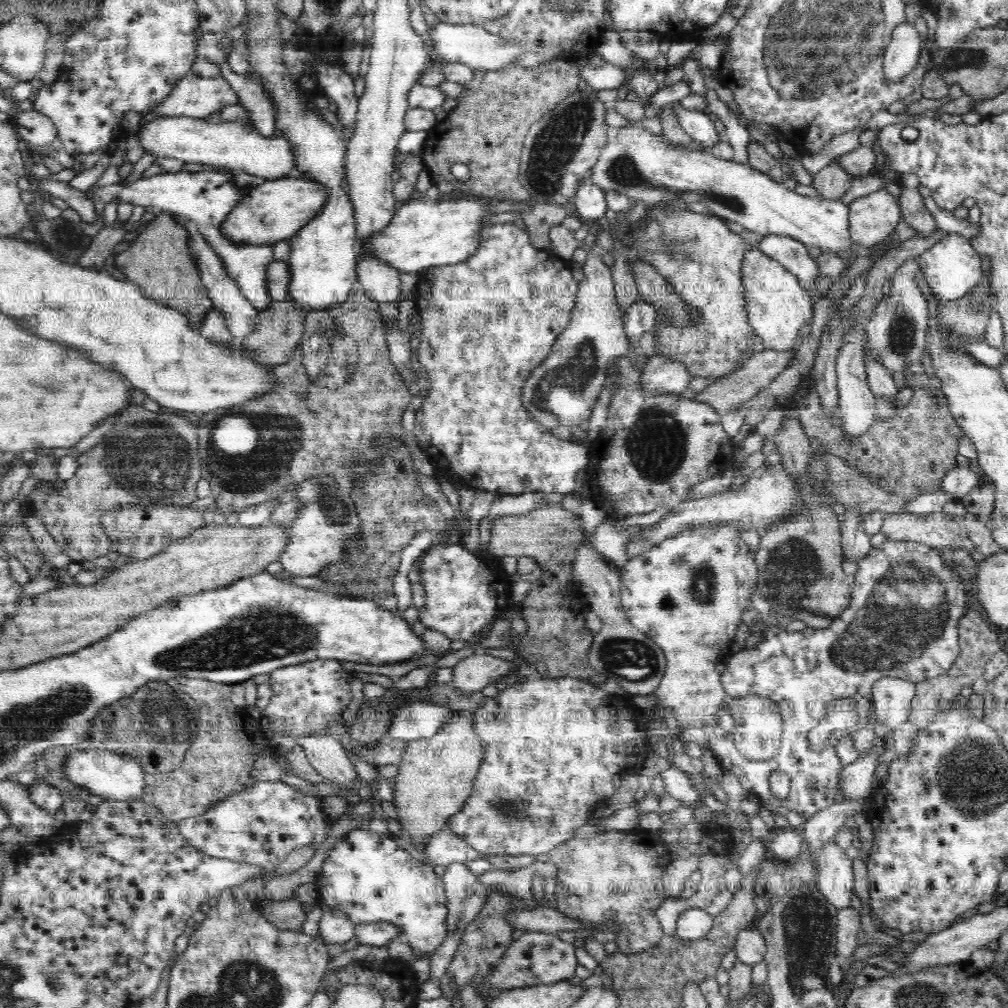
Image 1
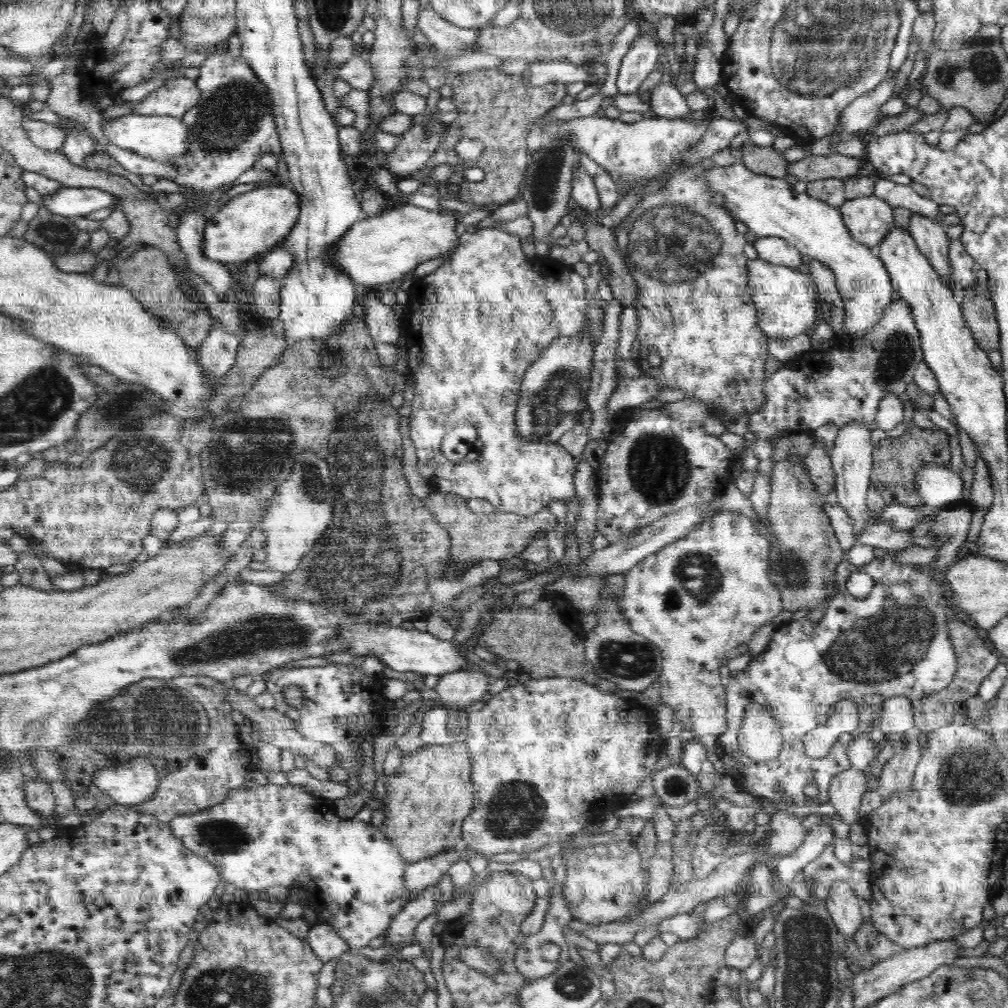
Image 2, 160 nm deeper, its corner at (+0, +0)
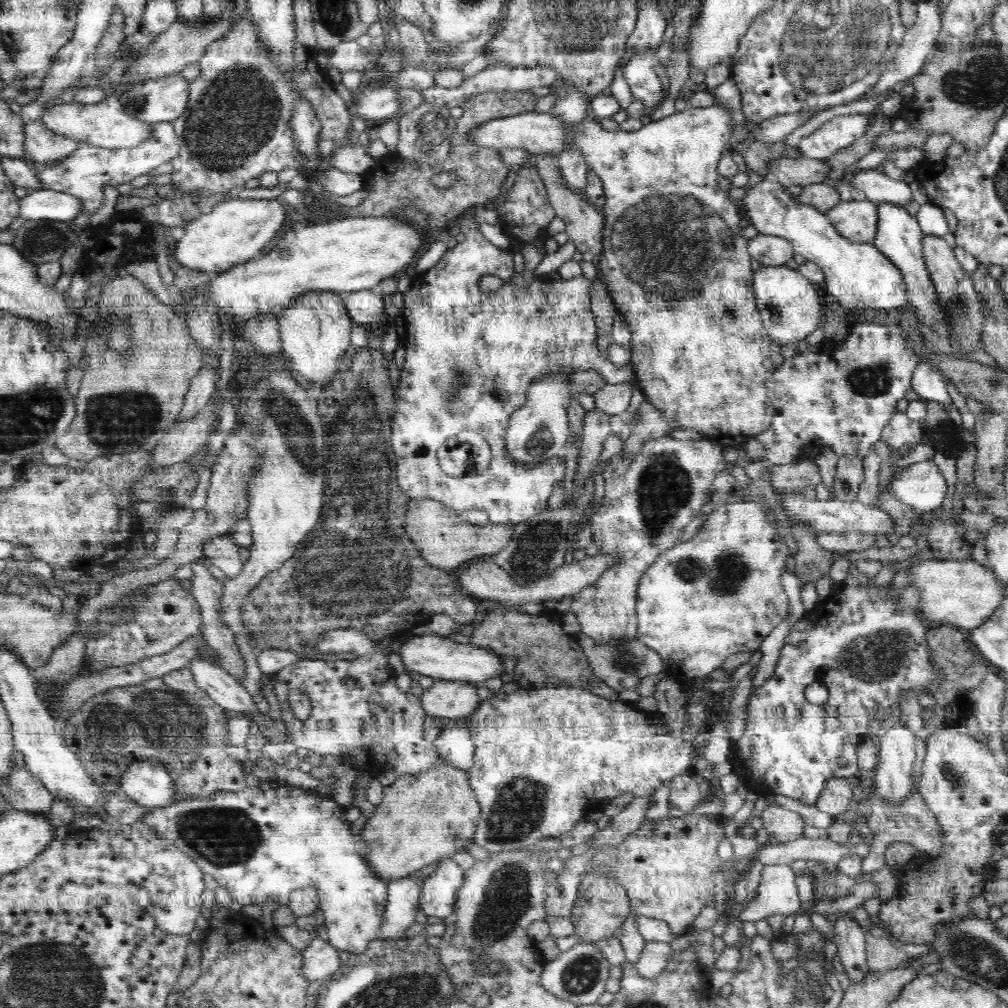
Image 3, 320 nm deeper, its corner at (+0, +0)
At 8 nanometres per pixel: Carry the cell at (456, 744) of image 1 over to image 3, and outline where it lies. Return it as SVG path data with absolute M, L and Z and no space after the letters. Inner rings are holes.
M442 758L436 768L400 776L386 788L382 803L361 830L368 849L367 865L389 884L466 849L473 842L478 822L480 805L469 784L468 773Z

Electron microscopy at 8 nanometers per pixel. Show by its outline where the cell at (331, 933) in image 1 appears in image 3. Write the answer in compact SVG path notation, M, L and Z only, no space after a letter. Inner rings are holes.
M313 938L310 946L303 950L303 975L308 982L314 980L328 980L339 969L343 969L339 950L334 948L328 940Z

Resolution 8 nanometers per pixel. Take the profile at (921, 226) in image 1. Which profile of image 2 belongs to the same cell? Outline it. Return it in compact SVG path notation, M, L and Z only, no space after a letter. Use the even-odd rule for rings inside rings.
M913 214L910 218L909 232L918 249L959 298L959 291L954 290L954 285L950 285L950 276L952 276L952 269L950 269L950 261L948 260L950 239L945 229L945 226L941 225L940 222L928 217Z

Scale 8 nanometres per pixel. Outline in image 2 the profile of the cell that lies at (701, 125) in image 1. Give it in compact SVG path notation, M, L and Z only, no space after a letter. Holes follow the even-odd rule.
M673 81L660 82L654 86L653 91L650 91L649 106L651 106L651 115L662 118L681 119L689 117L689 114L694 112L688 106L685 95L678 91Z

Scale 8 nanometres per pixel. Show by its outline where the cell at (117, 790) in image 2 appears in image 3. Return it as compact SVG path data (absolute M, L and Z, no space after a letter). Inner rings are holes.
M156 760L130 764L119 783L129 800L150 810L170 806L175 801L175 780L164 764Z

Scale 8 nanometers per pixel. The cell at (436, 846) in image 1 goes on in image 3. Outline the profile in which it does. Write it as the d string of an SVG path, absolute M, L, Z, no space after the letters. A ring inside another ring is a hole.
M412 874L388 884L387 905L374 940L394 943L407 938L407 930L416 924L422 885L423 880L414 878Z

